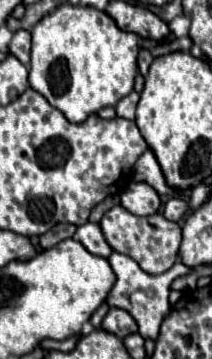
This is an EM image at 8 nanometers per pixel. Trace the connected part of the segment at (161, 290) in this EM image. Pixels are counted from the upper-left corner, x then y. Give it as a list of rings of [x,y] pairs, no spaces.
[[[115,251],[111,253],[109,263],[111,263],[111,267],[113,267],[115,275],[117,275],[117,281],[115,281],[115,285],[113,285],[113,289],[111,289],[109,297],[107,297],[107,303],[111,307],[119,307],[119,309],[129,311],[135,317],[137,325],[139,325],[141,337],[157,341],[161,323],[171,313],[171,305],[169,305],[169,289],[171,289],[171,283],[173,283],[173,279],[191,273],[193,269],[187,267],[183,261],[177,261],[173,265],[173,269],[169,269],[169,271],[161,273],[161,275],[151,275],[151,273],[145,273],[129,255],[115,253]]]

